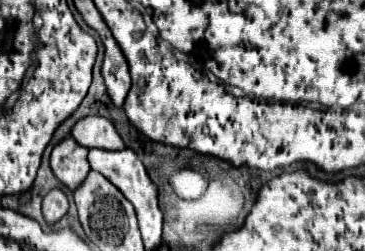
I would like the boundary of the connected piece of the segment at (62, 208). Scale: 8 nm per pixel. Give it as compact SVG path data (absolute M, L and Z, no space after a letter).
M53 189L43 197L43 217L47 225L55 225L69 209L67 197L61 189Z

